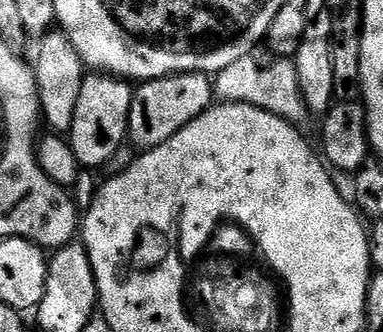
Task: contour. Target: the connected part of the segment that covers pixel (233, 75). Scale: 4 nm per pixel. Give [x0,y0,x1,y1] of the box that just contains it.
[213,55,308,126]

